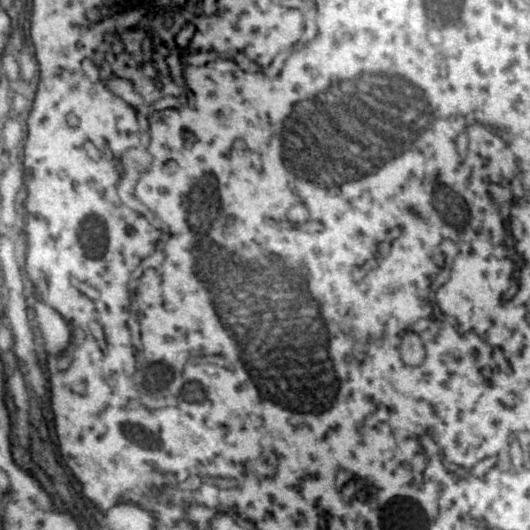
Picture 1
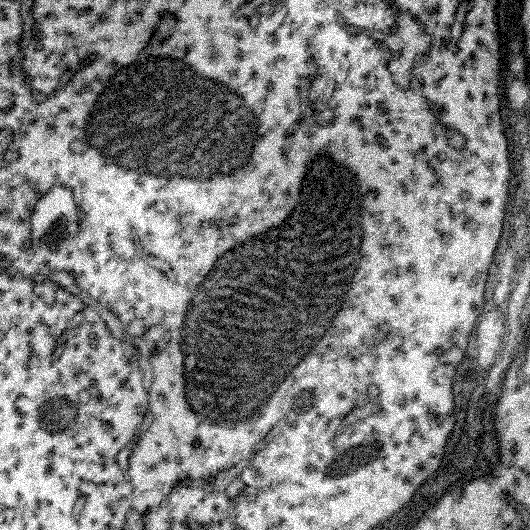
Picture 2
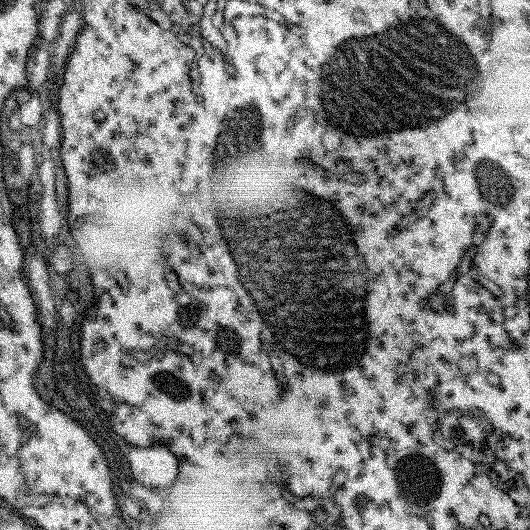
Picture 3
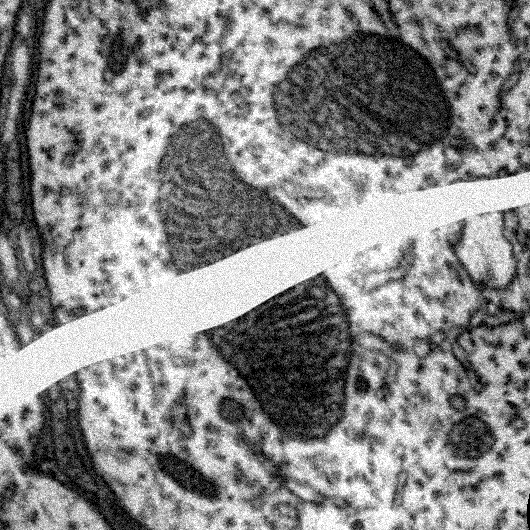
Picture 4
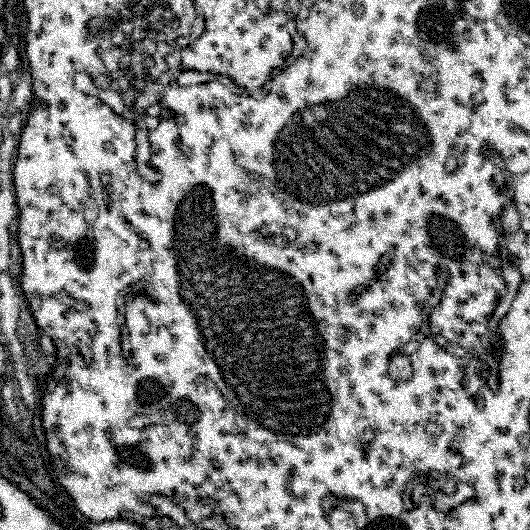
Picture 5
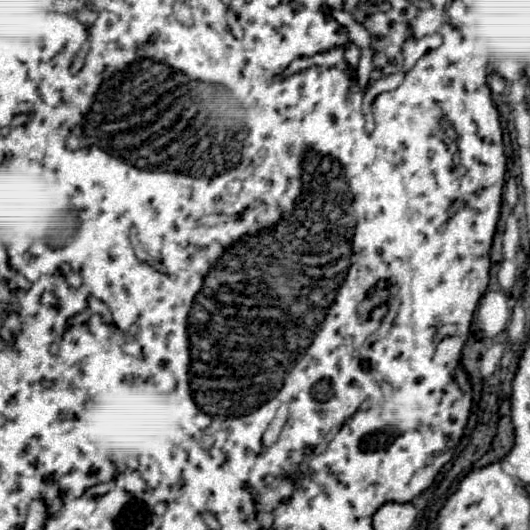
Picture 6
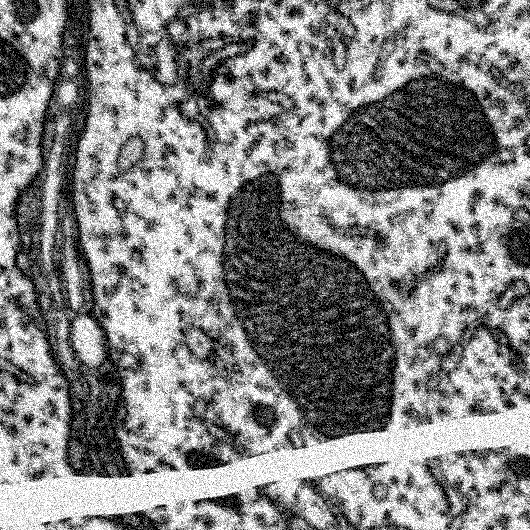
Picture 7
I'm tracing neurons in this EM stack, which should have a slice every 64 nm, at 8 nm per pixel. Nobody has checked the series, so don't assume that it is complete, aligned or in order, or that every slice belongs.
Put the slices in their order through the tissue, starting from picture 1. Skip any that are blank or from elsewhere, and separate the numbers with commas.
1, 5, 3, 6, 7, 2, 4

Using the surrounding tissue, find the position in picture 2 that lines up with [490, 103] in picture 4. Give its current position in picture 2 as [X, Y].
[46, 108]

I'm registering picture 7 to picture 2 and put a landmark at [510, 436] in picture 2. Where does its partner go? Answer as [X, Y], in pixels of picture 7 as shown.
[61, 435]

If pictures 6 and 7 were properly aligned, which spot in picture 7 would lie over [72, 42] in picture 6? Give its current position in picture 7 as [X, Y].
[502, 56]

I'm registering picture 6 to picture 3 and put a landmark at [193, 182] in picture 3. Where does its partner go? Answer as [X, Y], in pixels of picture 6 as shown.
[369, 233]

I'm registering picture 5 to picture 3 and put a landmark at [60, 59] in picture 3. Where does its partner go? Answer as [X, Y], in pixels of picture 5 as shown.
[14, 137]

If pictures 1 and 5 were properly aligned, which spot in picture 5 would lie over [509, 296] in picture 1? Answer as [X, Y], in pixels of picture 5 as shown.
[498, 318]

